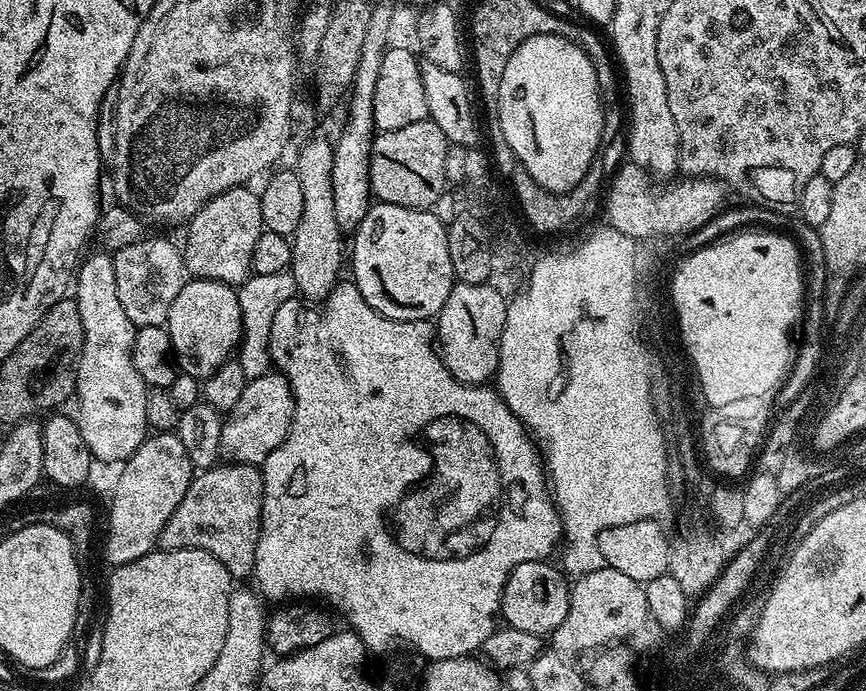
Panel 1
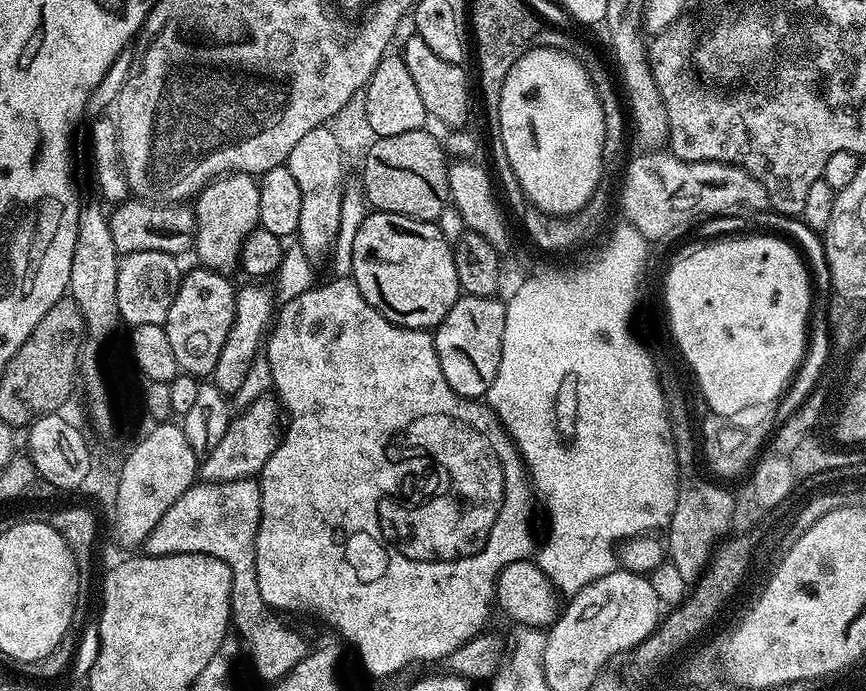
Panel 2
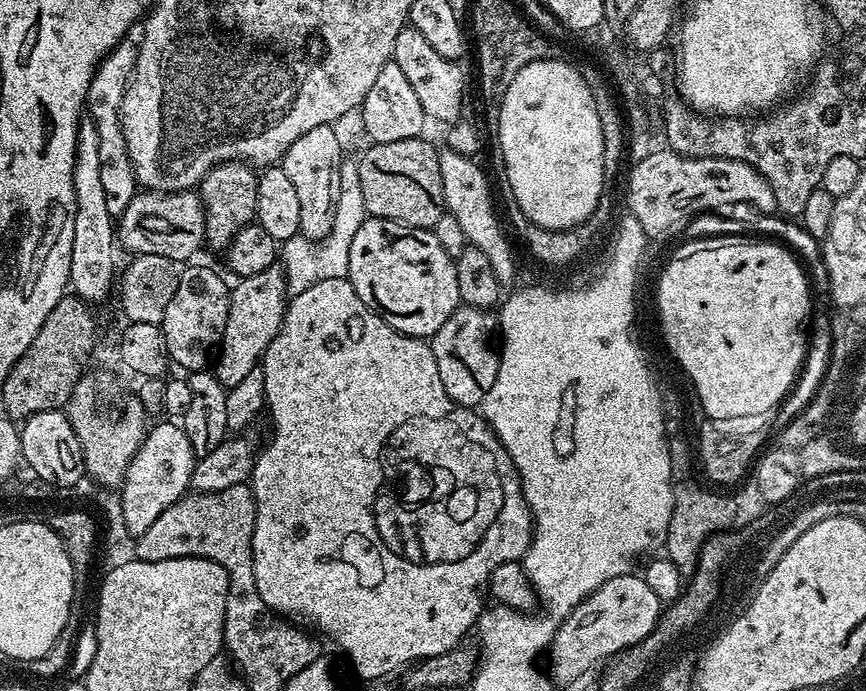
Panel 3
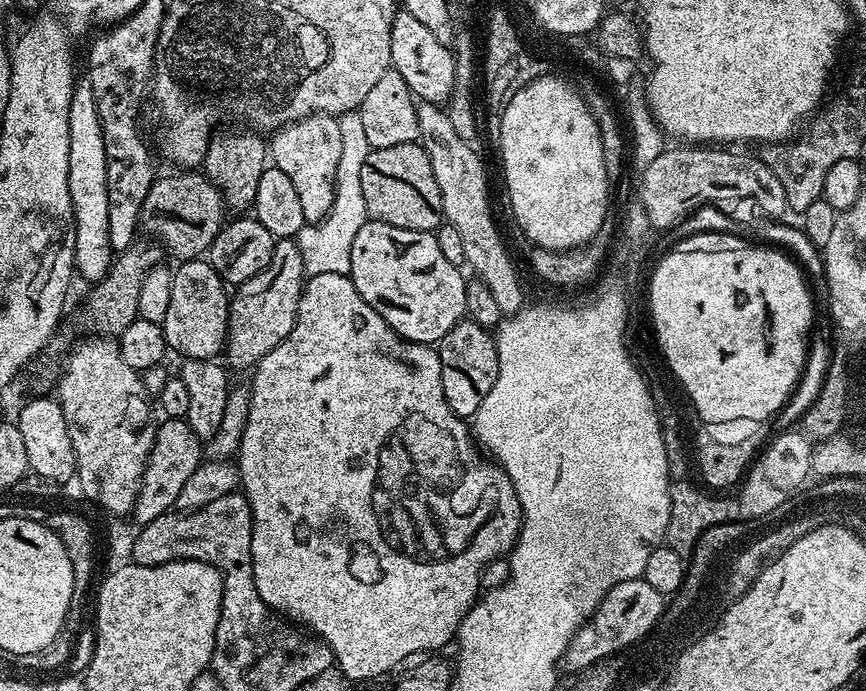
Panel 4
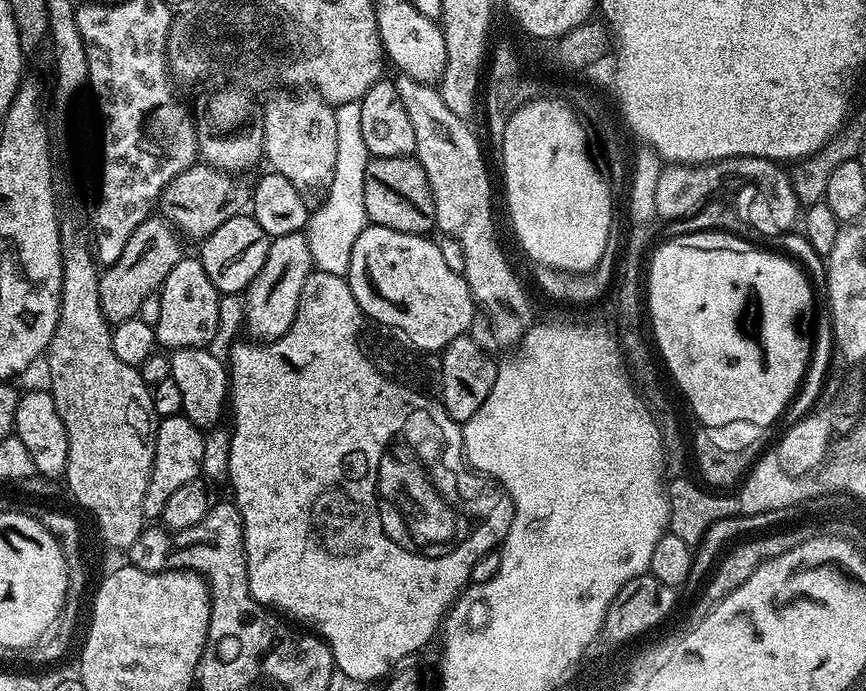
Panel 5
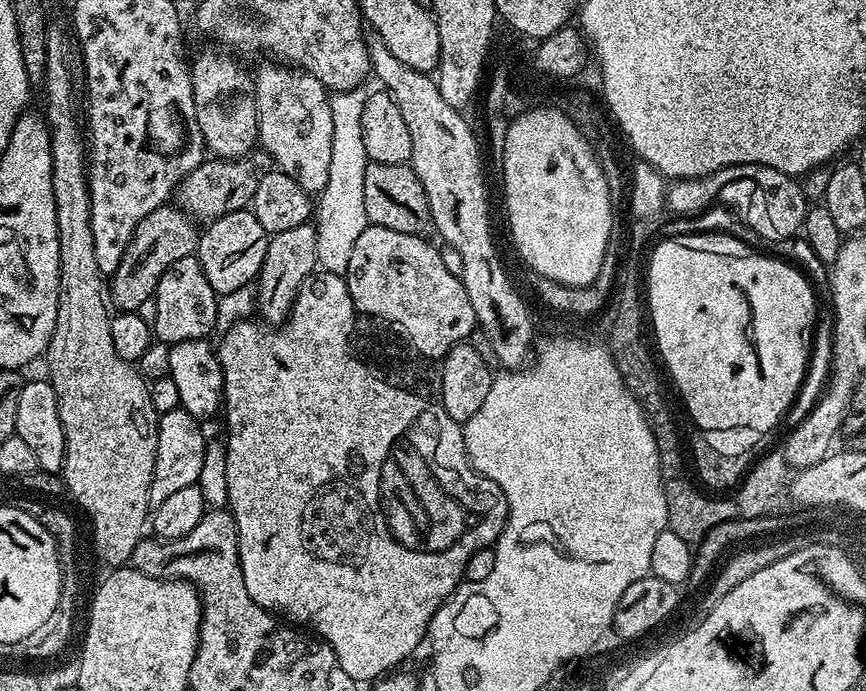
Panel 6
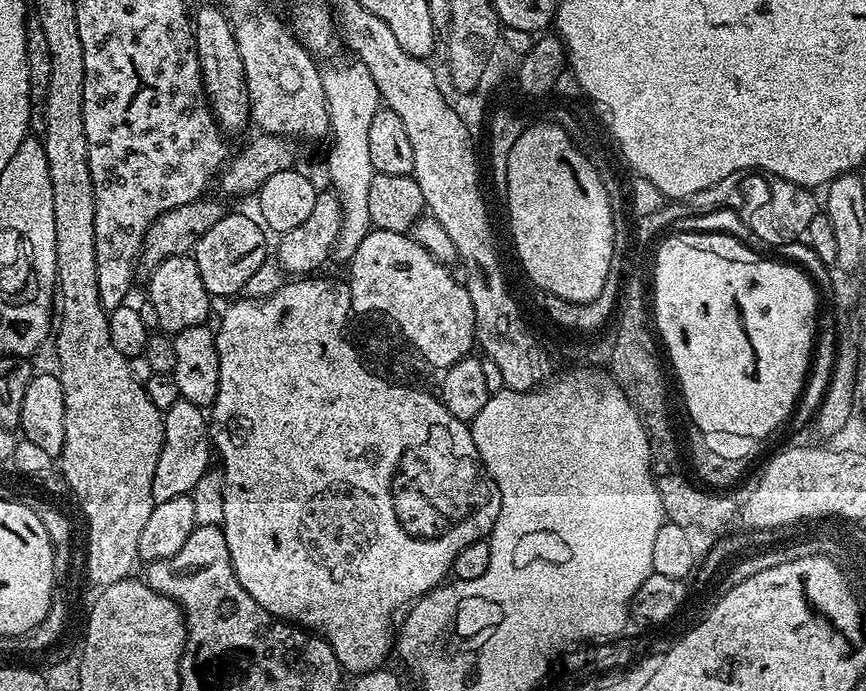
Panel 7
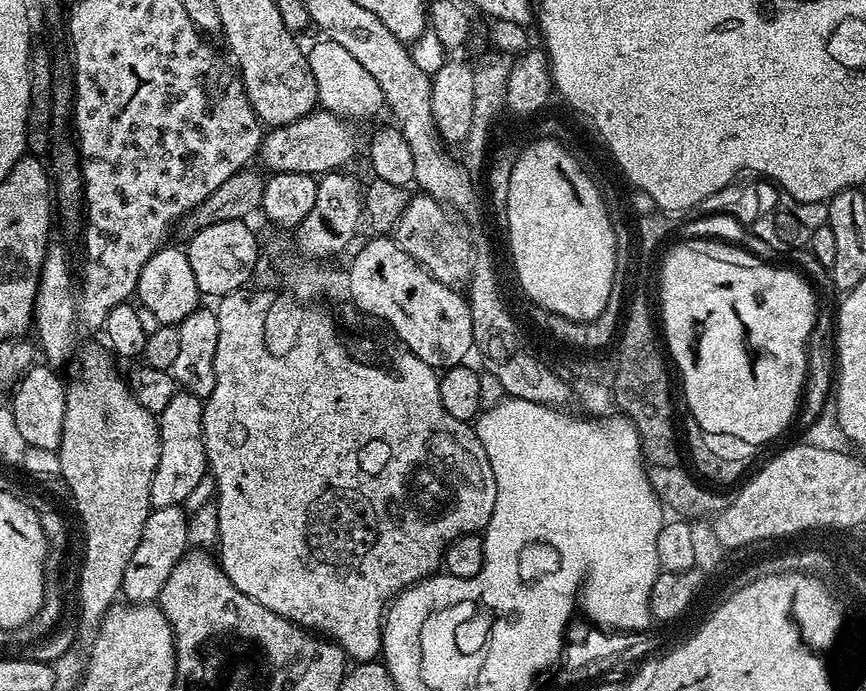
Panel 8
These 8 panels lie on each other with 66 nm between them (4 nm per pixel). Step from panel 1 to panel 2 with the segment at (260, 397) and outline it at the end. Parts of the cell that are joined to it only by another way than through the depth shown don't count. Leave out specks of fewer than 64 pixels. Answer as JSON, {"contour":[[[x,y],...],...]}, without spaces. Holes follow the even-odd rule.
{"contour":[[[263,394],[229,419],[226,434],[222,434],[222,442],[218,442],[218,446],[214,446],[214,450],[203,457],[198,468],[199,479],[204,482],[232,482],[259,477],[270,454],[274,454],[274,450],[280,445],[281,435],[281,405],[271,395]]]}

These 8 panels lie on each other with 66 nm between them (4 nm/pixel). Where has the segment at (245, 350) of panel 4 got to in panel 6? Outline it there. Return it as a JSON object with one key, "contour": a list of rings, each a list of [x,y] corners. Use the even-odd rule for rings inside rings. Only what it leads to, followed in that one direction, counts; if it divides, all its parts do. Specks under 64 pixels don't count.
{"contour":[[[309,222],[294,226],[294,230],[273,232],[268,237],[266,258],[260,267],[256,288],[256,308],[260,311],[259,319],[272,326],[279,326],[288,319],[296,292],[305,278],[317,271],[316,262],[316,225]]]}

